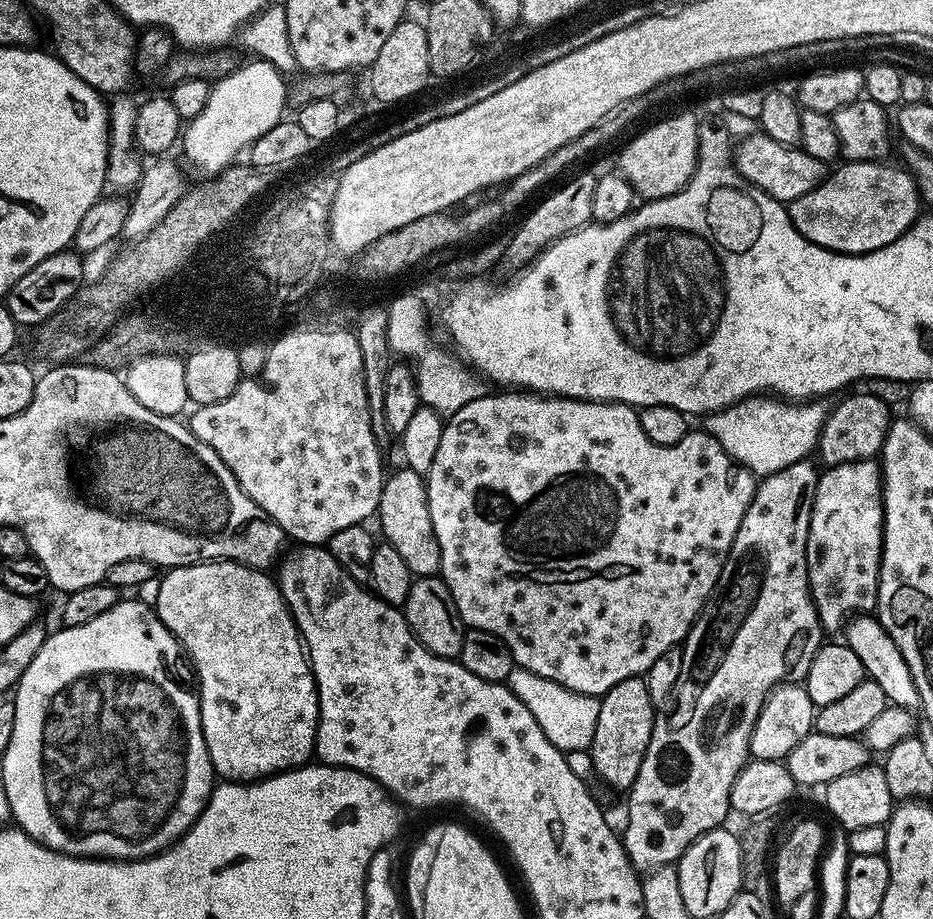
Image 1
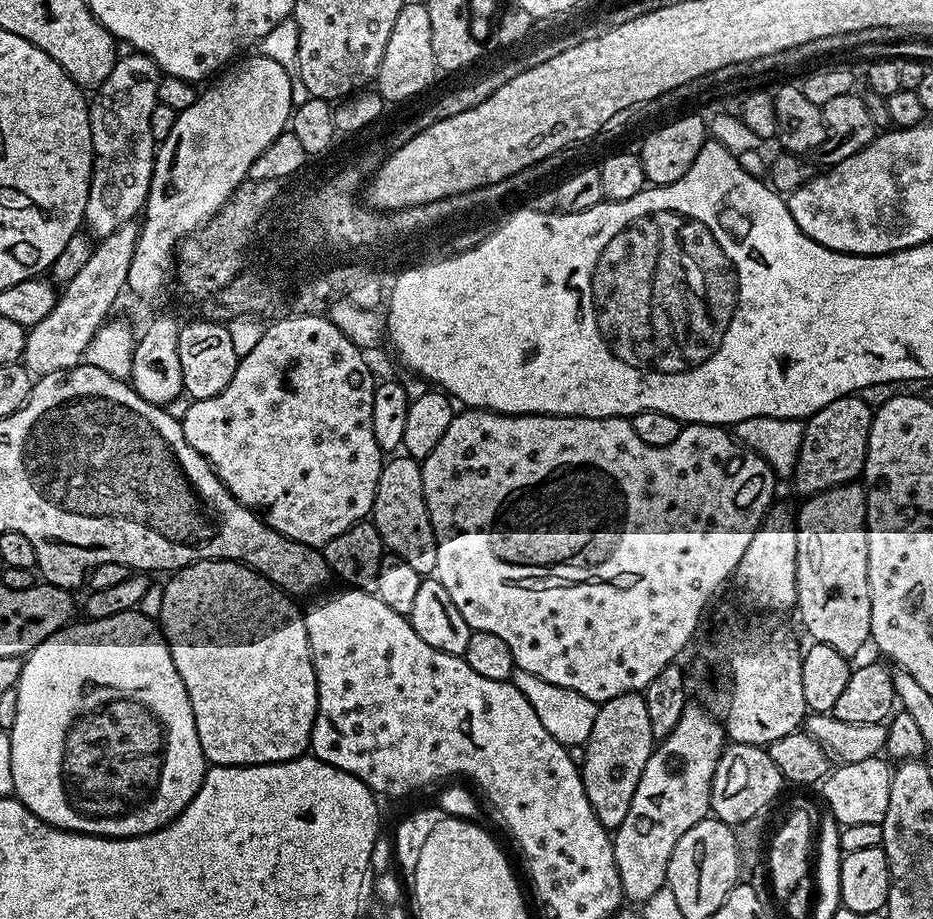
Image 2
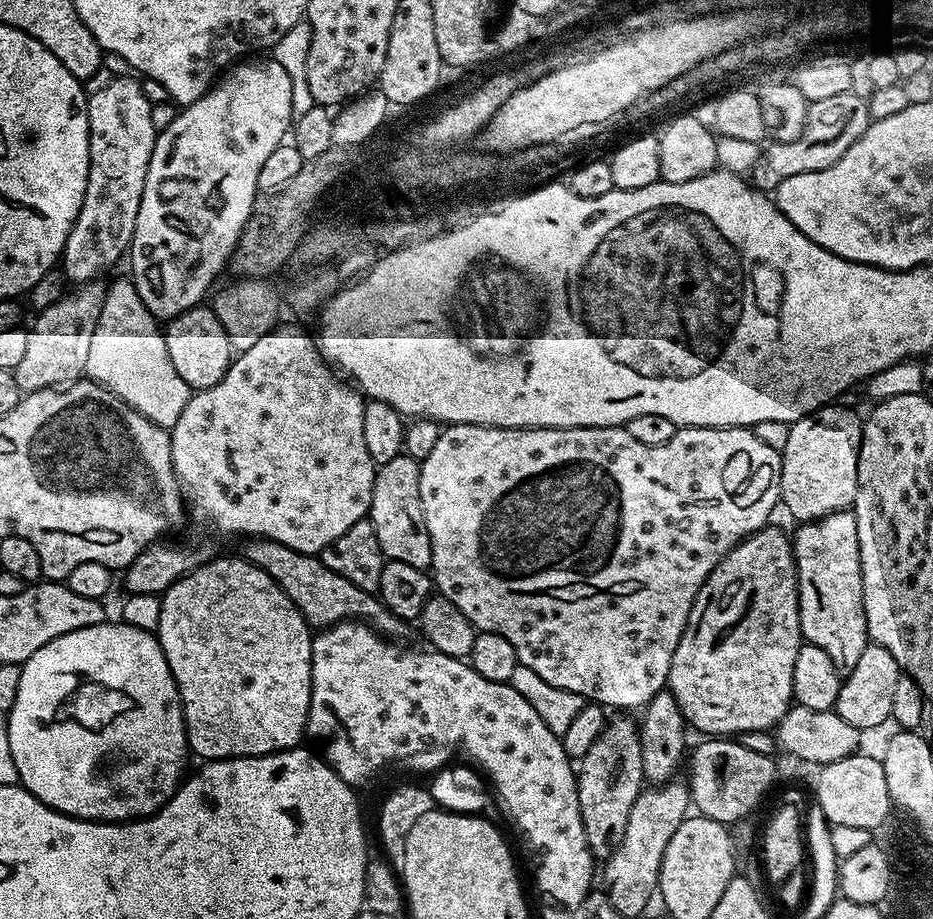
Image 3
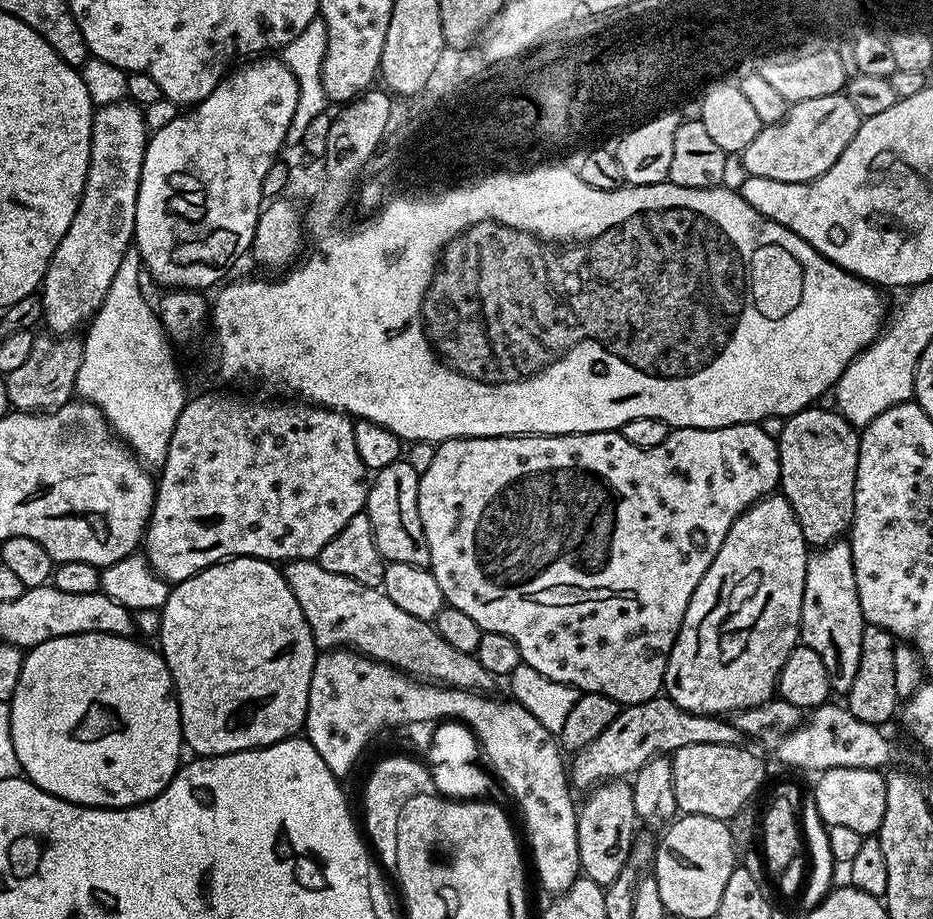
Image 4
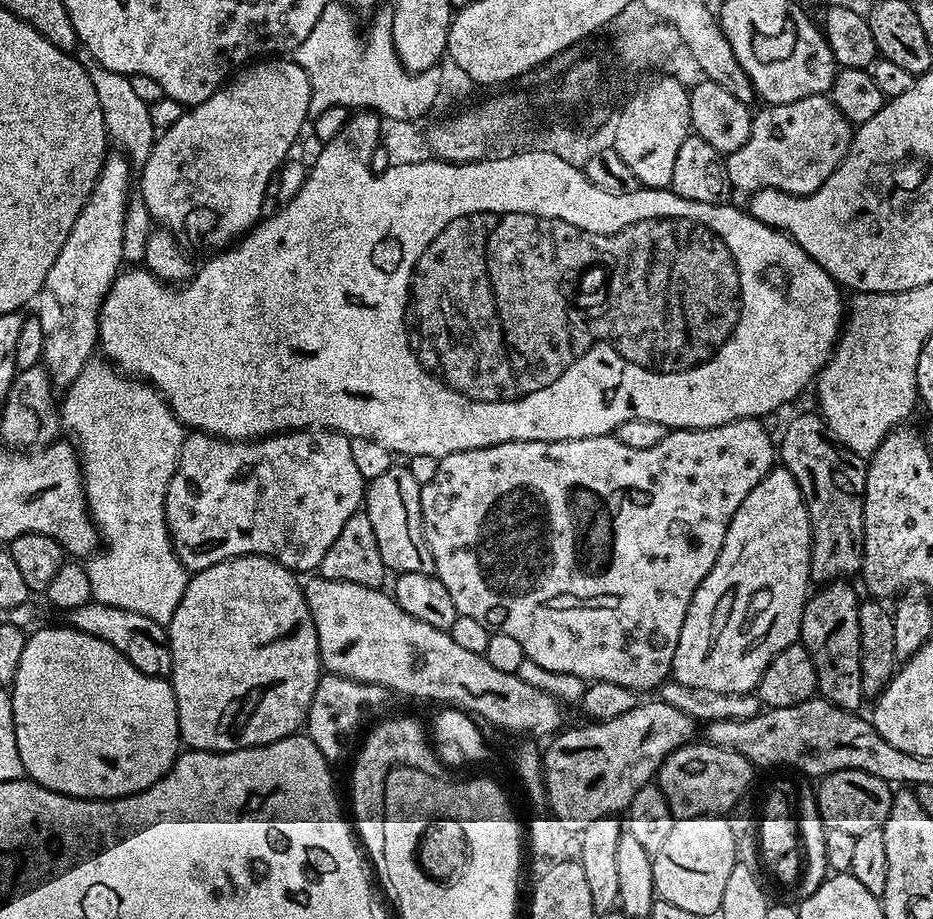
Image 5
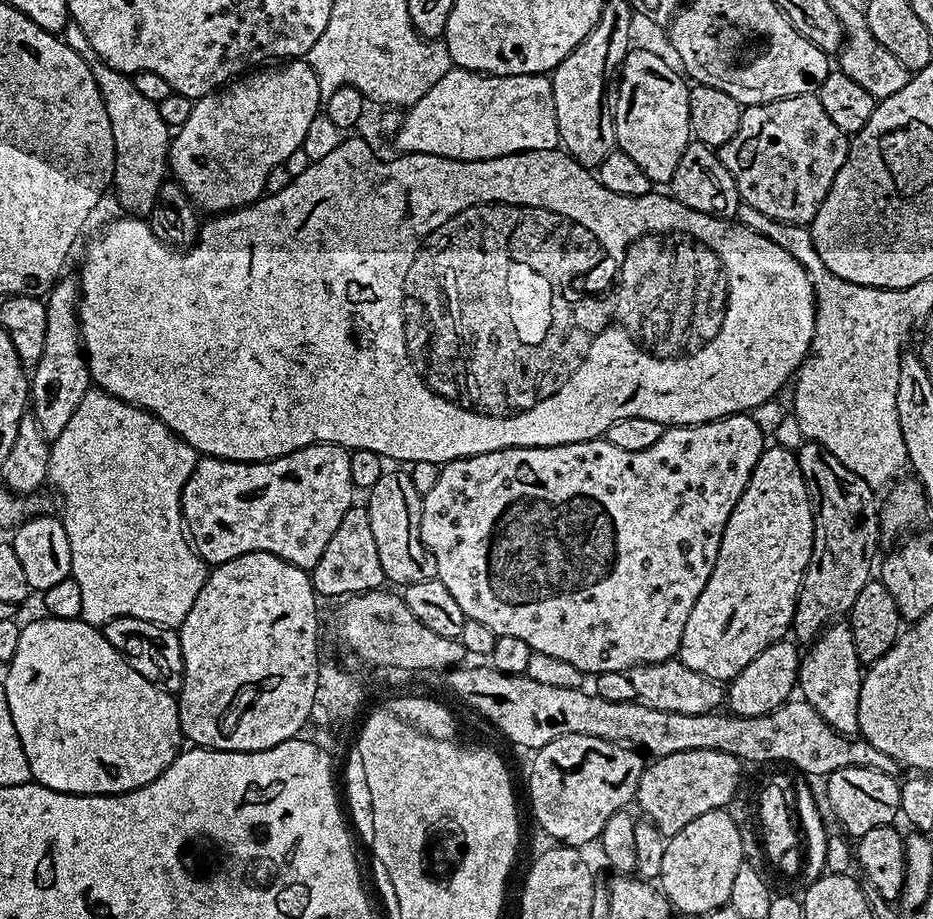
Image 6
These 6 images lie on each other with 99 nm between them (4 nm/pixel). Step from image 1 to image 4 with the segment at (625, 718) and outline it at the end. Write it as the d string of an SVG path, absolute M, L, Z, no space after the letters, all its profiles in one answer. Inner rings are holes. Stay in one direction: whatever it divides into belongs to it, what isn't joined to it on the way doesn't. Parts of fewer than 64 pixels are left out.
M627 779L605 780L587 793L576 814L578 830L578 858L580 871L585 877L601 886L607 886L622 874L637 839L638 821L634 810L634 794Z

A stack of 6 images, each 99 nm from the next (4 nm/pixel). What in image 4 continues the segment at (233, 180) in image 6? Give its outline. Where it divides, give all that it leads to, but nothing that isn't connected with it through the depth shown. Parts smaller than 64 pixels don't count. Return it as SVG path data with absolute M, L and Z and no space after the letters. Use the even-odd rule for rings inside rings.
M264 58L261 64L248 62L245 68L237 67L231 74L225 75L220 84L213 90L206 99L200 101L185 114L178 114L170 126L162 126L162 130L151 133L148 141L148 149L142 162L142 178L138 190L138 206L136 207L136 234L134 246L141 254L143 267L160 284L165 284L165 289L195 289L207 290L211 284L219 285L225 279L228 268L236 264L240 255L247 253L254 238L256 223L259 220L262 209L262 201L265 199L262 194L262 178L266 178L266 170L277 159L276 156L284 148L286 130L294 118L294 106L298 106L298 82L294 74L284 65L283 59Z

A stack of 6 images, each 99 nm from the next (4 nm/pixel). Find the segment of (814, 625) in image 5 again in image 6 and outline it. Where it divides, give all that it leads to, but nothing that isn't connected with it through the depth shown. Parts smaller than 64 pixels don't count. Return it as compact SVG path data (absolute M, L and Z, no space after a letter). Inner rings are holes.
M833 622L807 645L800 662L798 692L802 700L821 715L832 729L855 737L860 731L858 706L864 672L854 646L854 634L847 622Z

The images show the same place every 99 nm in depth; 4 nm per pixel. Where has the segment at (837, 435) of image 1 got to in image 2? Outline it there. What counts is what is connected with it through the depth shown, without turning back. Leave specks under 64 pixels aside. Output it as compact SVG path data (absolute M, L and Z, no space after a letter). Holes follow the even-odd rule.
M853 394L822 406L822 410L808 417L794 473L798 491L804 492L805 497L814 496L840 484L851 484L863 473L873 411L872 406Z

